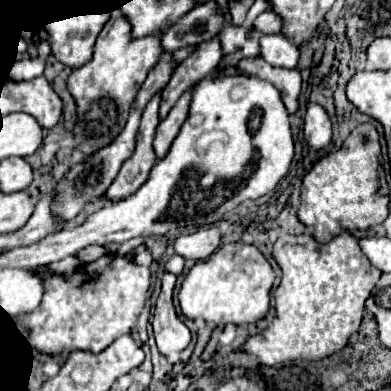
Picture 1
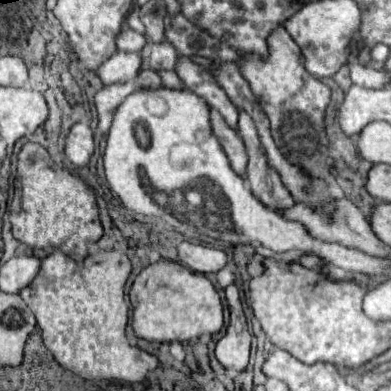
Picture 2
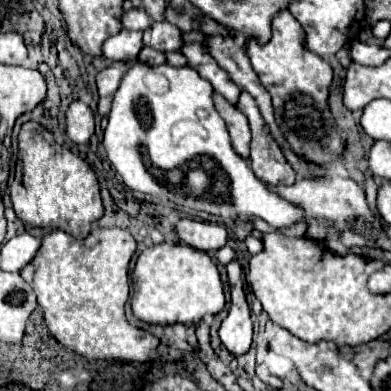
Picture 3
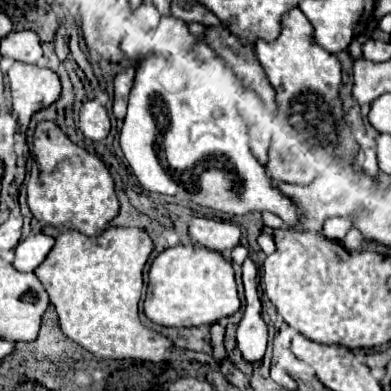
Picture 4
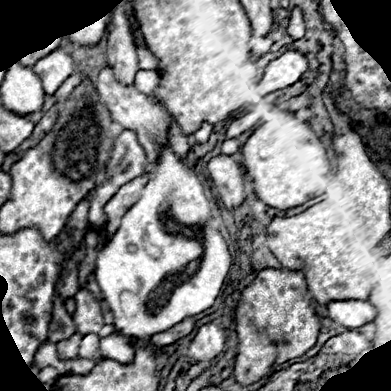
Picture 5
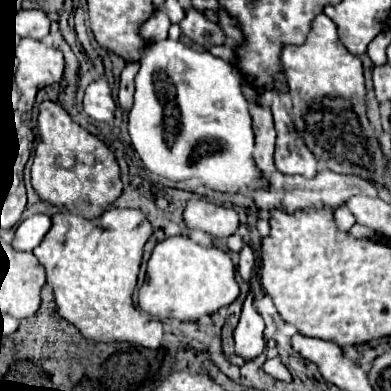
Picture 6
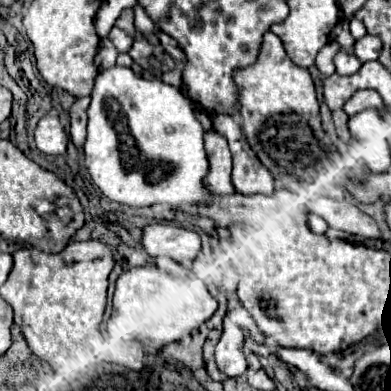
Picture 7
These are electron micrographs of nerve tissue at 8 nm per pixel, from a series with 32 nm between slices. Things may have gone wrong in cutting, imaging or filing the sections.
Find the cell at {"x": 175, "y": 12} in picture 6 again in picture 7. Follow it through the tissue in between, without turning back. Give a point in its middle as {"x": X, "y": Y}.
{"x": 122, "y": 41}

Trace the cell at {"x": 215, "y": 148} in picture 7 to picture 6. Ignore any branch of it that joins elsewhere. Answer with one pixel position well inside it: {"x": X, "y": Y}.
{"x": 263, "y": 124}

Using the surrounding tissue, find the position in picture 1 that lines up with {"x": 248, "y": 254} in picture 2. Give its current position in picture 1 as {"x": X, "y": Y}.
{"x": 152, "y": 240}

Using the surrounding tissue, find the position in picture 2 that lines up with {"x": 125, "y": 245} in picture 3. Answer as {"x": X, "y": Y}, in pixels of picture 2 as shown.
{"x": 123, "y": 266}

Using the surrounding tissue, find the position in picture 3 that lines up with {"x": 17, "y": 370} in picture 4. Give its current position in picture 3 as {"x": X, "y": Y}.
{"x": 2, "y": 370}

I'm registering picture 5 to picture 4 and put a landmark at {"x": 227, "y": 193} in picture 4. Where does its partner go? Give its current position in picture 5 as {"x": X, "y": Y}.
{"x": 187, "y": 191}

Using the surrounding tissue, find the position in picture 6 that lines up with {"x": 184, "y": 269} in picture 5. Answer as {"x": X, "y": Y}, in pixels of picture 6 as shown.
{"x": 171, "y": 131}

